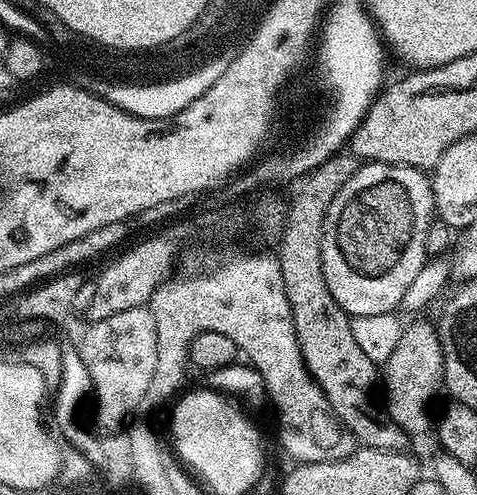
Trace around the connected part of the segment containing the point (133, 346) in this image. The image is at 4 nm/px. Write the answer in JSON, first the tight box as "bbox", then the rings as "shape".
{"bbox":[77,307,157,432],"shape":[[[150,307],[121,310],[104,320],[86,325],[87,333],[77,344],[81,361],[89,370],[95,398],[95,416],[107,432],[115,432],[123,419],[147,400],[153,366],[157,366],[157,326]]]}

